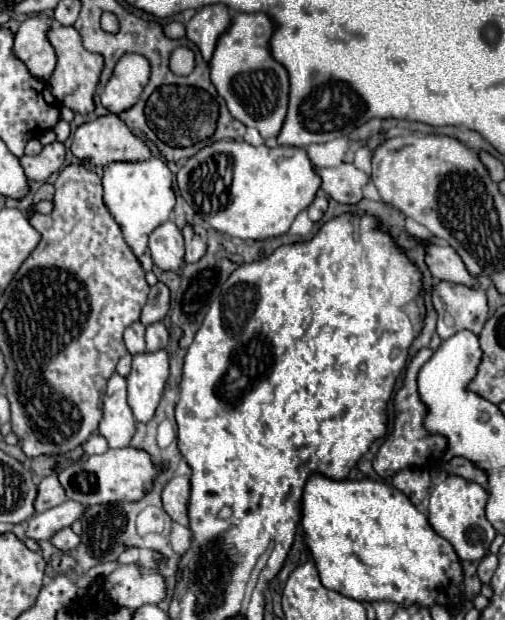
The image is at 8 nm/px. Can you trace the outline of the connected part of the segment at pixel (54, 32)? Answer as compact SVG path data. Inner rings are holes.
M53 26L47 32L47 40L51 42L55 54L57 54L57 66L49 78L49 88L51 94L59 100L59 104L71 108L73 112L93 112L93 96L97 90L99 74L103 70L103 58L99 54L87 52L81 44L81 36L75 28L65 28L65 26Z

